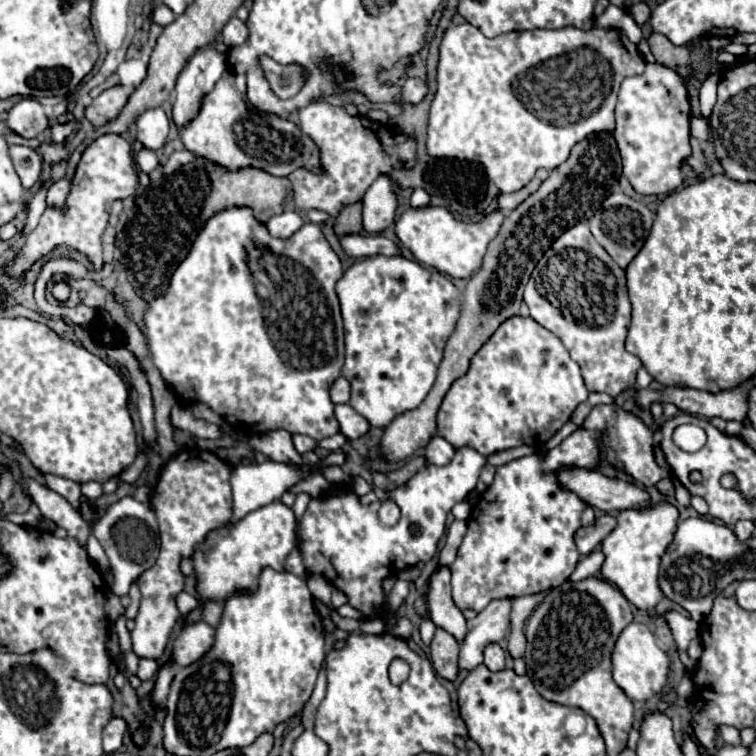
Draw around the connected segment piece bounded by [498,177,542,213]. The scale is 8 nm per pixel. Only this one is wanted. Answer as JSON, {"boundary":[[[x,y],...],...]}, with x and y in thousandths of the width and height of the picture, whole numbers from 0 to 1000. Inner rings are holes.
{"boundary":[[[709,234],[709,237],[704,237],[704,242],[698,242],[693,250],[688,250],[688,253],[683,253],[683,255],[675,255],[675,258],[661,258],[659,261],[659,269],[661,269],[661,276],[667,279],[667,282],[675,282],[675,279],[680,279],[690,266],[696,266],[712,247],[714,247],[714,237]]]}

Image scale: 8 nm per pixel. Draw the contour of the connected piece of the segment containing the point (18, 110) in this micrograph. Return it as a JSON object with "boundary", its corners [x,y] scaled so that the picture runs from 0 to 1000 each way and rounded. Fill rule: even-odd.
{"boundary":[[[32,128],[11,147],[8,168],[34,184],[42,184],[53,181],[63,171],[63,157],[58,152],[56,139],[48,131]]]}

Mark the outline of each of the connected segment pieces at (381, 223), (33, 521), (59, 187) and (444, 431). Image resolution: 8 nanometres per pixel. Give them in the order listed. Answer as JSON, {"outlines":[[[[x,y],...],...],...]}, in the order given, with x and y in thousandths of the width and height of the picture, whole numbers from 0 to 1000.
{"outlines":[[[[505,229],[484,253],[479,269],[481,269],[481,303],[487,308],[503,308],[511,300],[521,295],[526,261],[521,253],[524,242],[513,229]]],[[[41,661],[40,676],[37,679],[29,679],[29,681],[11,679],[11,681],[5,681],[5,687],[16,689],[16,692],[24,692],[29,697],[48,697],[50,689],[53,689],[53,675],[48,665]]],[[[79,237],[79,239],[74,239],[74,242],[63,250],[61,269],[63,269],[66,274],[82,274],[85,266],[87,266],[90,253],[93,253],[93,239],[90,239],[90,237]]],[[[677,419],[667,425],[656,443],[651,443],[651,448],[627,470],[619,496],[603,501],[601,512],[595,512],[579,544],[579,575],[593,581],[603,594],[624,591],[632,599],[640,599],[640,604],[693,586],[712,591],[722,586],[775,528],[778,515],[770,504],[767,485],[754,475],[743,451],[701,419]]]]}

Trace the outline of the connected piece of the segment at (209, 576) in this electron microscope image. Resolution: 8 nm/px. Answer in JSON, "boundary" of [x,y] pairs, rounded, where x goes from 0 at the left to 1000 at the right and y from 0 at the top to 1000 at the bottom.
{"boundary":[[[373,663],[333,676],[333,681],[325,681],[312,694],[280,702],[280,708],[259,724],[257,734],[257,753],[267,792],[302,792],[310,782],[336,782],[339,766],[349,750],[360,750],[365,755],[376,753],[376,739],[386,729],[389,718],[392,684],[389,676]]]}

